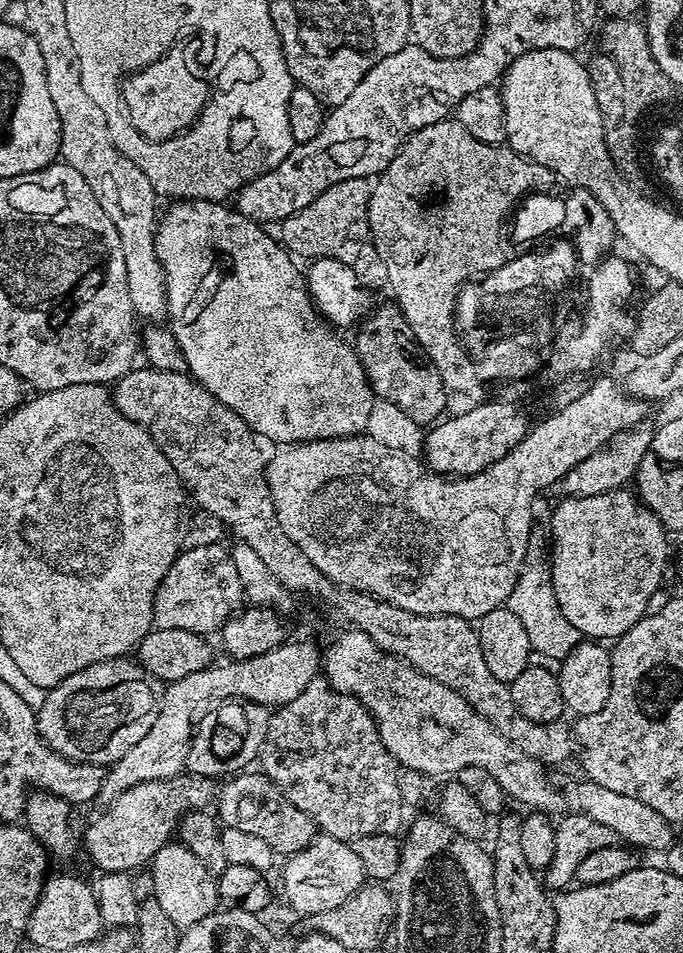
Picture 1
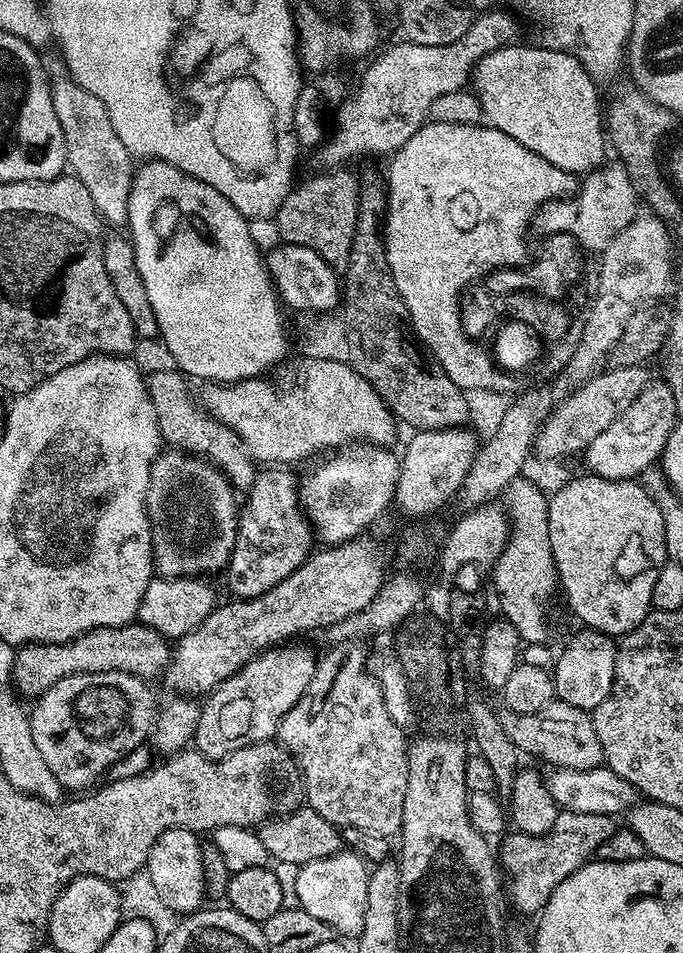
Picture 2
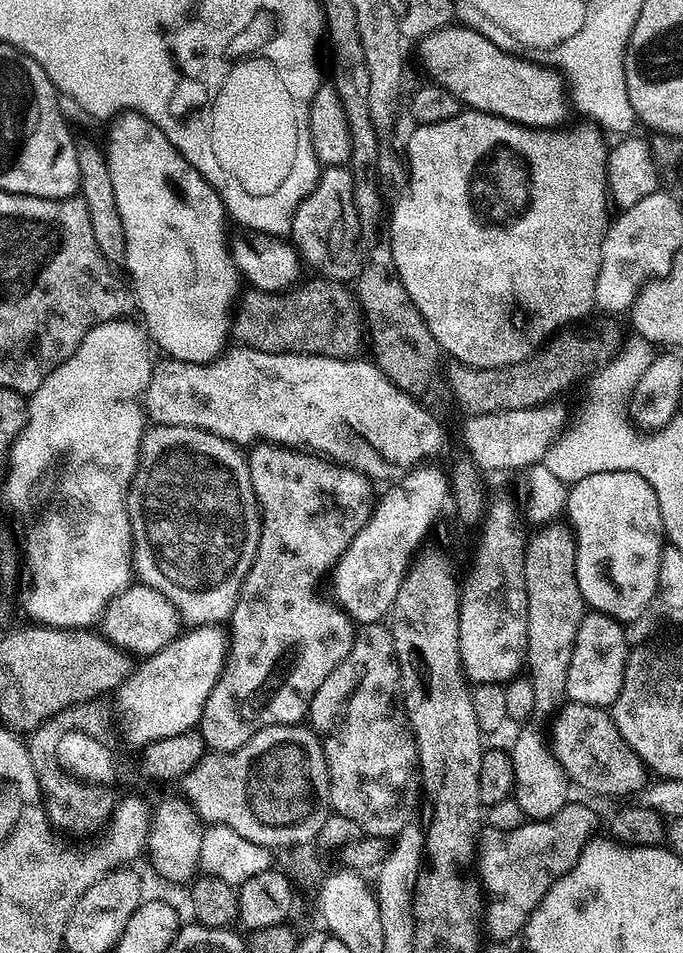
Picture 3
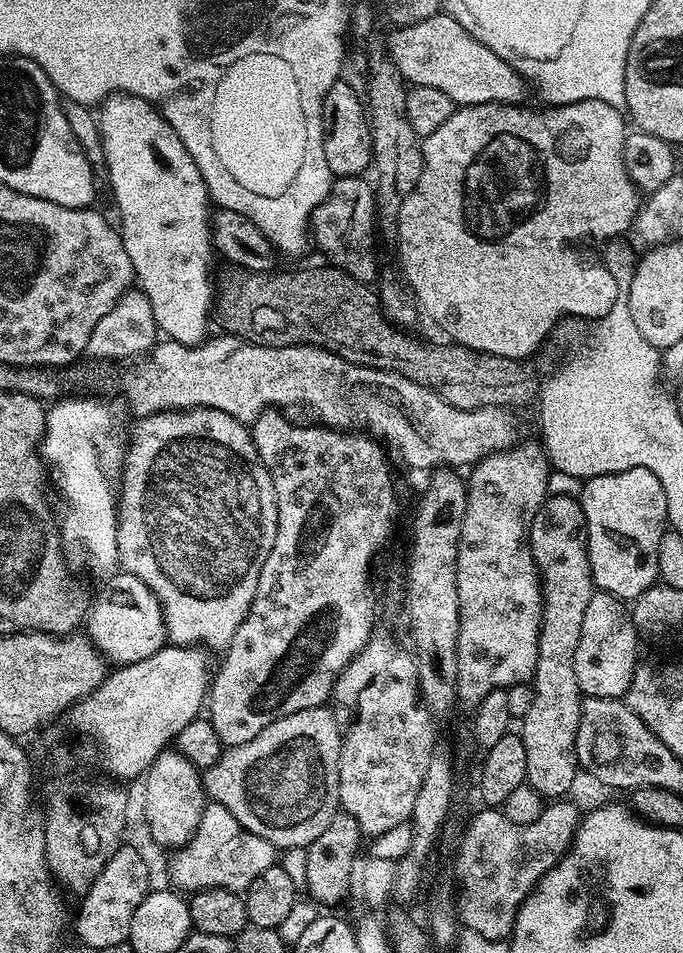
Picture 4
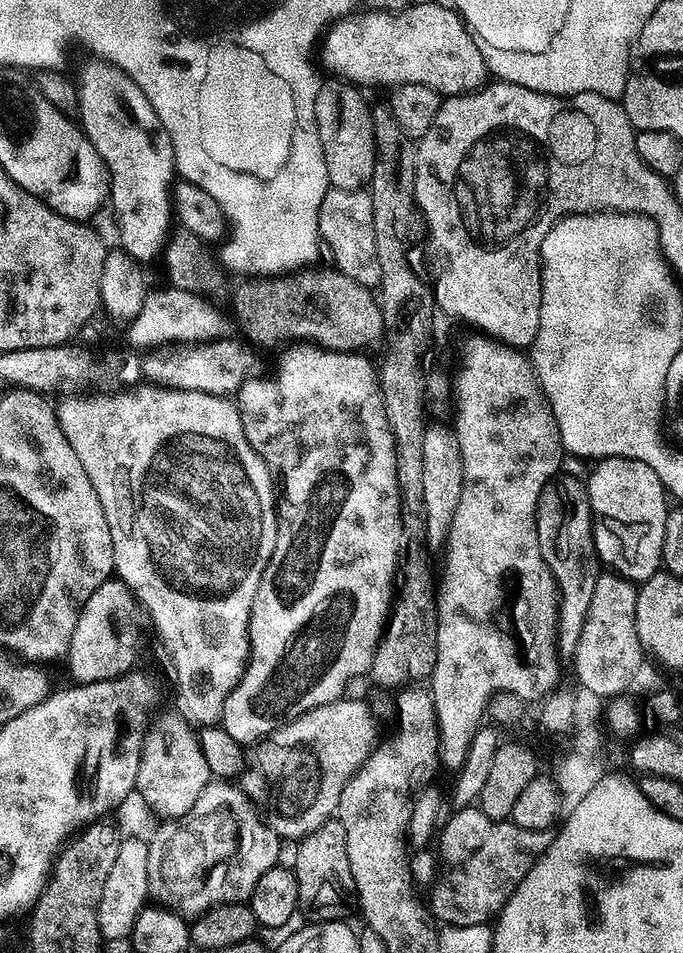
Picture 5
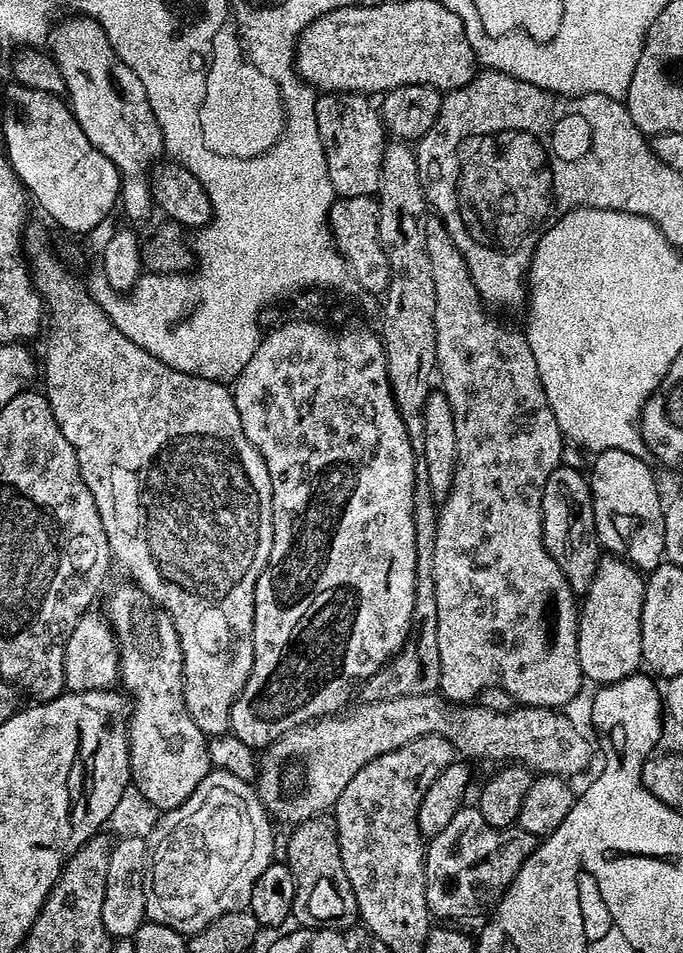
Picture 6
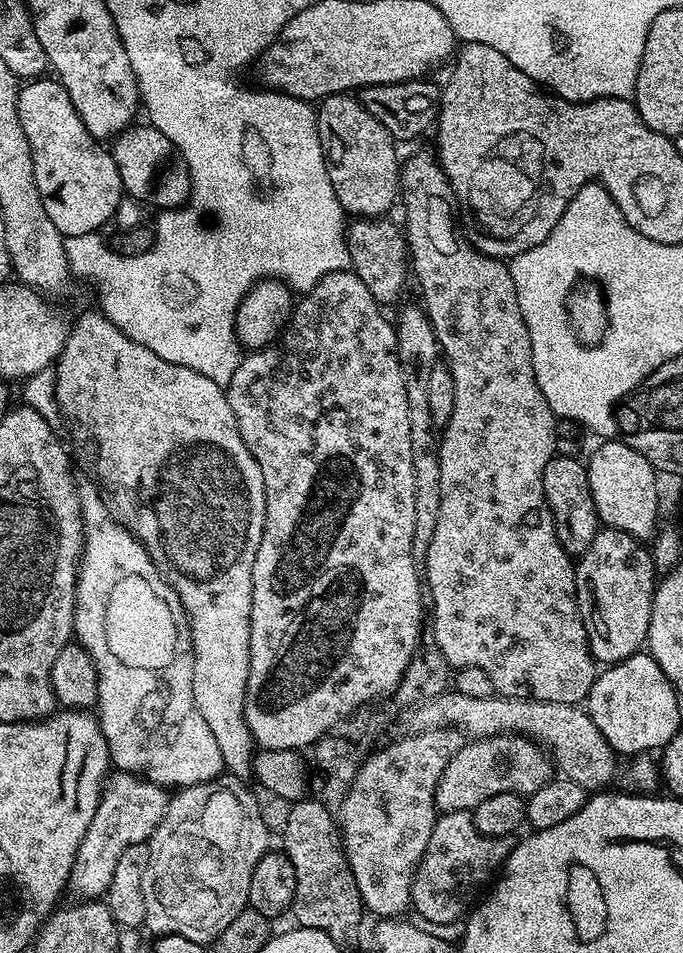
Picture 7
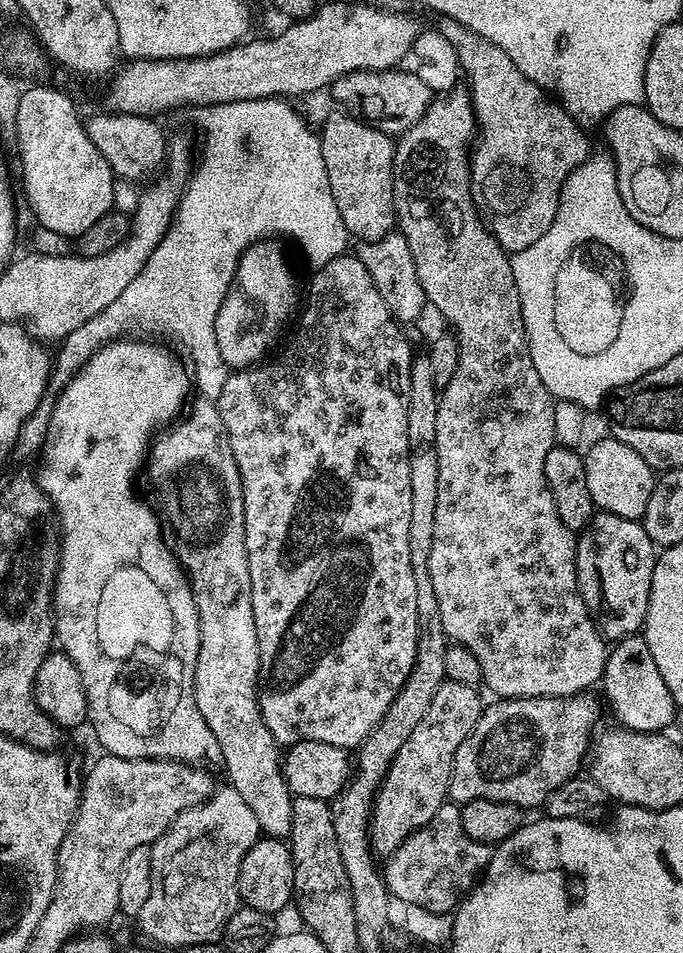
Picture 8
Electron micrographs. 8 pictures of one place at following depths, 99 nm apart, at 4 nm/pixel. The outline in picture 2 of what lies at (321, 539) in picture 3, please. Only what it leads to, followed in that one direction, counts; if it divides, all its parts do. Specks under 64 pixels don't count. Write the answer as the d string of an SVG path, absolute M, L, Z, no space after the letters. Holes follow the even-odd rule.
M272 466L267 470L256 473L256 480L247 493L248 502L243 503L242 511L238 516L238 535L236 537L236 548L232 551L232 557L228 560L226 577L228 576L228 588L236 598L253 598L269 592L274 586L288 576L294 574L313 555L312 536L314 540L314 529L308 522L300 503L300 489L297 477L292 477L291 471L280 466ZM288 642L260 653L207 693L194 737L195 751L218 761L251 744L271 741L279 733L282 718L305 699L314 677L317 653L300 643L304 642Z

